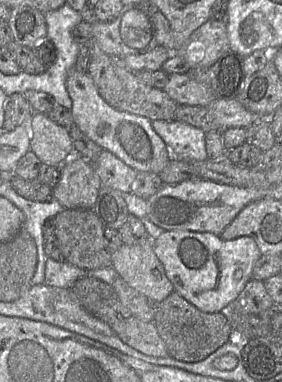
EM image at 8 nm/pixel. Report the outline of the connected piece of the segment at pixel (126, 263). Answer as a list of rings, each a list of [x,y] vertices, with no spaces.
[[[149,237],[134,245],[122,244],[111,254],[111,267],[118,277],[152,303],[163,301],[174,291]]]

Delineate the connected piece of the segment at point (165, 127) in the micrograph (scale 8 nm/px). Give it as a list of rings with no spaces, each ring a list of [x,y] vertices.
[[[154,120],[152,127],[165,142],[174,158],[184,161],[208,159],[205,132],[178,120]]]

